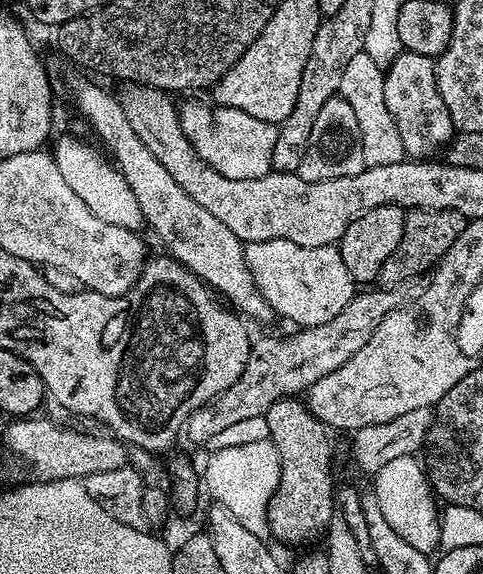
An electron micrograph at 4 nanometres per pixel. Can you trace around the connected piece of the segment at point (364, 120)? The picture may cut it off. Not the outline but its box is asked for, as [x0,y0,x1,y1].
[339,54,405,166]

